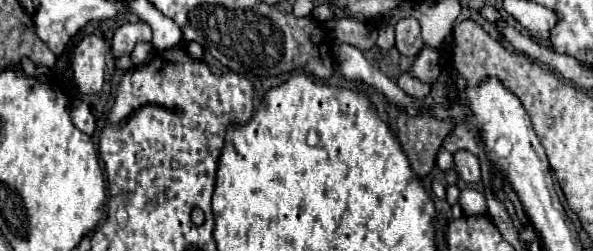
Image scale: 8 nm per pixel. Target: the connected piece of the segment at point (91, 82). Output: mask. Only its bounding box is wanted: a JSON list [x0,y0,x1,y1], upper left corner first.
[72,35,108,95]

